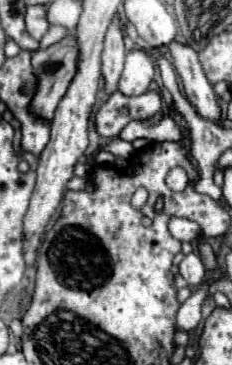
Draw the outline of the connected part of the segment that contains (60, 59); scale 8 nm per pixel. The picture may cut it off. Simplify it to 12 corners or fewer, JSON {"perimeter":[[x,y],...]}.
{"perimeter":[[75,34],[33,54],[33,114],[53,118],[77,74]]}

